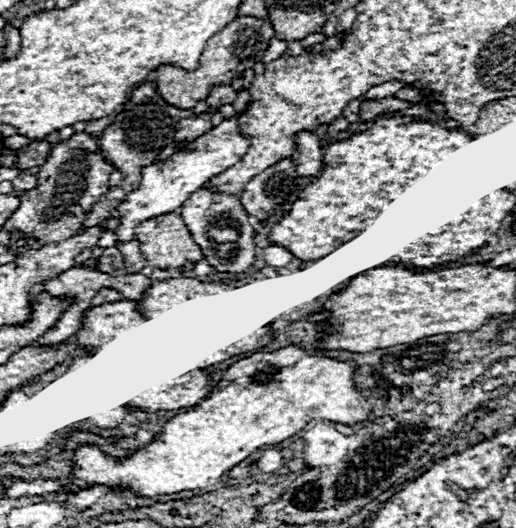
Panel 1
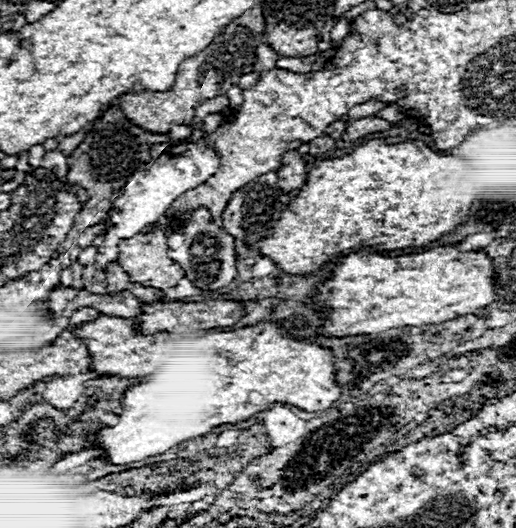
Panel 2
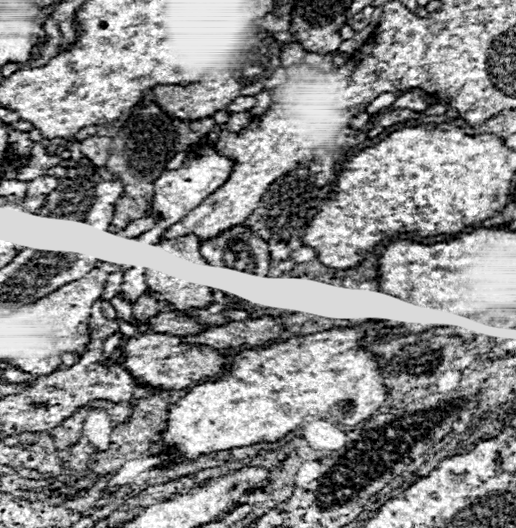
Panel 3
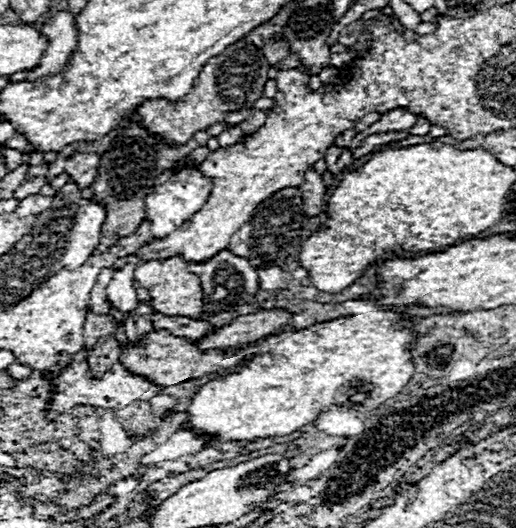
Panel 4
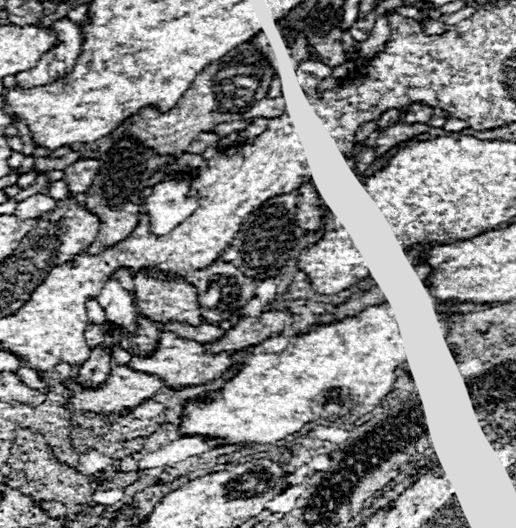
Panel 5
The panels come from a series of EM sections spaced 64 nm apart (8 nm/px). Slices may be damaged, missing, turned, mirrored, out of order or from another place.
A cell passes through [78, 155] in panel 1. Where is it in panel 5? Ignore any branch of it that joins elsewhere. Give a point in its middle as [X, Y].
[61, 236]

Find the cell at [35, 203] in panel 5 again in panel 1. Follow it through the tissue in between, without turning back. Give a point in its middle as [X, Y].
[26, 182]

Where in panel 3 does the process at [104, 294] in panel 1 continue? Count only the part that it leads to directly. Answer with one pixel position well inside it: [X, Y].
[111, 344]

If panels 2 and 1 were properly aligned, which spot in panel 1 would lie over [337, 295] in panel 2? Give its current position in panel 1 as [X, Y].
[373, 305]

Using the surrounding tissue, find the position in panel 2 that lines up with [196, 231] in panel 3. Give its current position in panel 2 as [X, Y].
[165, 233]

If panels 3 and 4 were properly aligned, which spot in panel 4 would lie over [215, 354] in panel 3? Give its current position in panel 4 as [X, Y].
[205, 353]

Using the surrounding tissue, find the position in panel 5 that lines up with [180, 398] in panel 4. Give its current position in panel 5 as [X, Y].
[159, 408]

